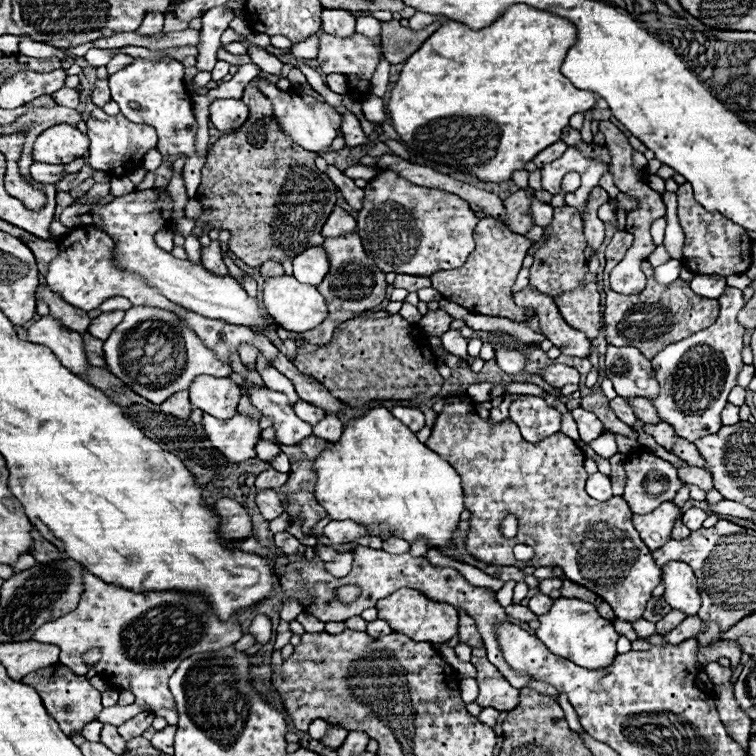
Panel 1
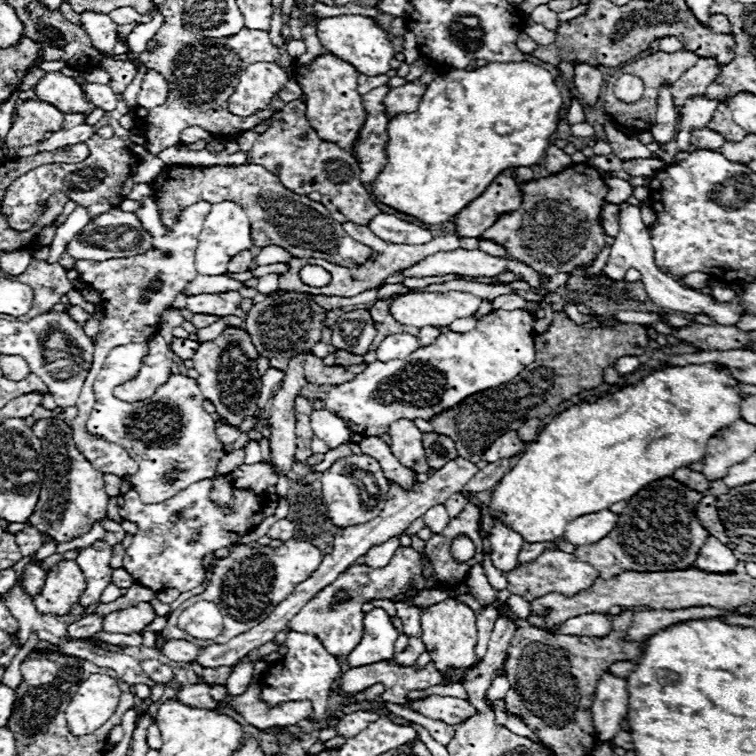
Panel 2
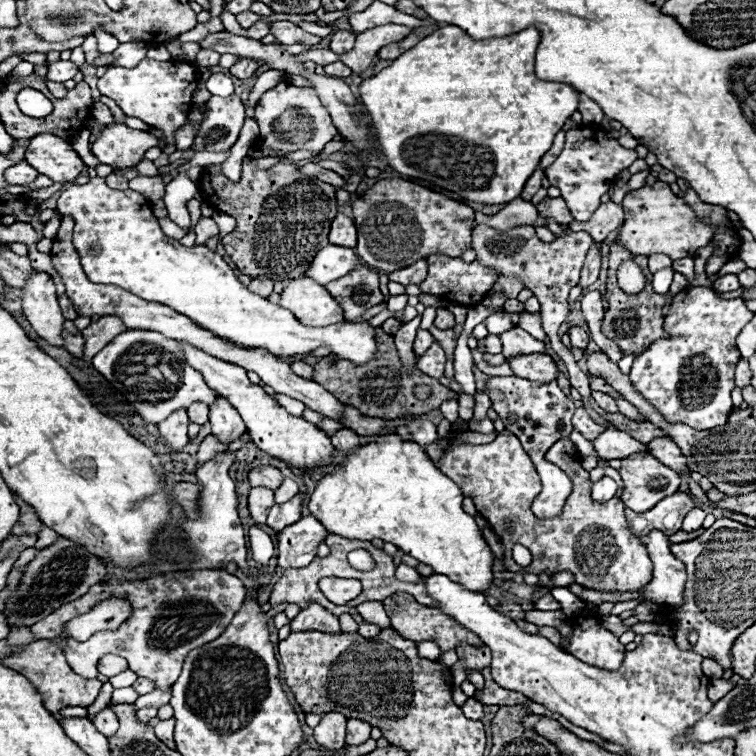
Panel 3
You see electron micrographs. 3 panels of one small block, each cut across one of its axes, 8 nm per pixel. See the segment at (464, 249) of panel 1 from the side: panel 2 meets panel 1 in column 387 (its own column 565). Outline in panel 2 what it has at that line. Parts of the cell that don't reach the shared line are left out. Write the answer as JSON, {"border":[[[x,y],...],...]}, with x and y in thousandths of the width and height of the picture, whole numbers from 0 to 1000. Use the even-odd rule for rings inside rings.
{"border":[[[757,217],[735,233],[698,241],[693,246],[690,275],[664,286],[638,315],[659,320],[675,341],[704,352],[720,365],[754,360],[767,349],[783,347],[802,323],[802,310],[791,291],[799,259],[802,243],[791,225],[778,217]]]}

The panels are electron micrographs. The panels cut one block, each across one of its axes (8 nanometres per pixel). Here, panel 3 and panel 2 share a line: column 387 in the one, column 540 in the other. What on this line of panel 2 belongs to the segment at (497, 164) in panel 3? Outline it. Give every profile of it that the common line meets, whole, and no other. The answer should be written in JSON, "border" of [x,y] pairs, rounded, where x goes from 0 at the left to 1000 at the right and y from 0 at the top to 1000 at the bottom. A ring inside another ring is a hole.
{"border":[[[648,82],[643,87],[635,87],[630,93],[595,93],[585,101],[579,101],[574,108],[566,111],[553,146],[542,148],[542,151],[526,151],[513,161],[513,190],[511,190],[511,217],[508,222],[500,228],[500,233],[492,241],[492,257],[497,259],[500,267],[537,283],[545,286],[566,299],[582,299],[587,294],[595,294],[611,275],[616,275],[616,270],[622,270],[624,265],[630,265],[648,243],[651,238],[667,228],[669,222],[685,222],[685,220],[706,220],[714,214],[714,209],[720,206],[725,190],[728,190],[728,177],[735,172],[738,167],[738,148],[746,143],[746,130],[741,116],[733,111],[733,103],[725,93],[706,87],[701,82]]]}

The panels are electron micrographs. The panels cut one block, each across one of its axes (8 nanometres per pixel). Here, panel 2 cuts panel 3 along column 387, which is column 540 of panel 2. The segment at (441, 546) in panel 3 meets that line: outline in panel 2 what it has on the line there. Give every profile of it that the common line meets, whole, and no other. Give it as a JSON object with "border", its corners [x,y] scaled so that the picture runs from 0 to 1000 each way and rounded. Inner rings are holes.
{"border":[[[913,481],[865,489],[844,508],[828,508],[810,521],[796,519],[788,532],[767,529],[743,542],[712,574],[683,616],[669,624],[653,646],[648,680],[669,680],[669,693],[677,696],[696,717],[725,717],[743,712],[746,696],[772,680],[794,677],[815,664],[833,661],[849,643],[889,630],[894,619],[913,616],[929,608],[937,582],[955,566],[966,566],[979,553],[979,505],[968,500],[960,487],[942,481]]]}

